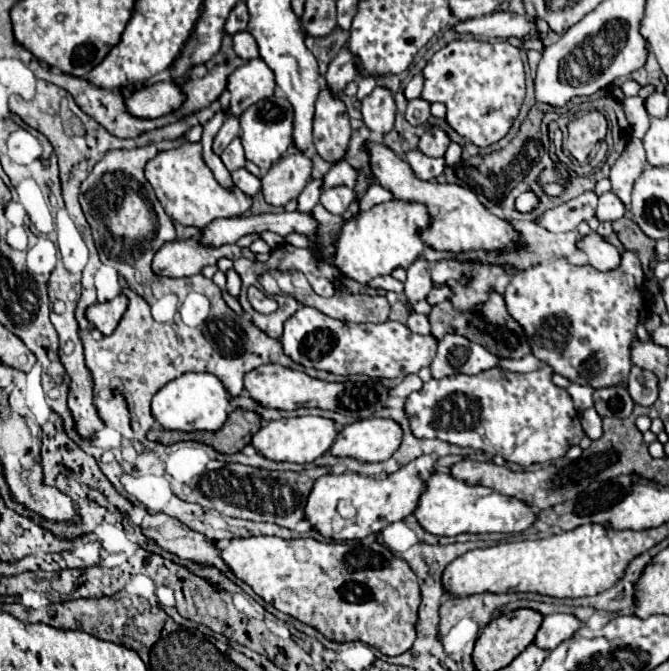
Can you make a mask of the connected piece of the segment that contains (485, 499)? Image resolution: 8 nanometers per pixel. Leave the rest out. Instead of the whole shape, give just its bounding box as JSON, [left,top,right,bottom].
[413,473,535,537]

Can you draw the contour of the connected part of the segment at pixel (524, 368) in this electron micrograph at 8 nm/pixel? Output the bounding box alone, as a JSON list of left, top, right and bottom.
[497,355,541,373]

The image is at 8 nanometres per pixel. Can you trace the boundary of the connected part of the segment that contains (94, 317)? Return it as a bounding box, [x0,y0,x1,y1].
[85,295,127,335]

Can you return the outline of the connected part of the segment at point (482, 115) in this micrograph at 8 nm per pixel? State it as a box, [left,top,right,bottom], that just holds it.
[421,41,525,147]

